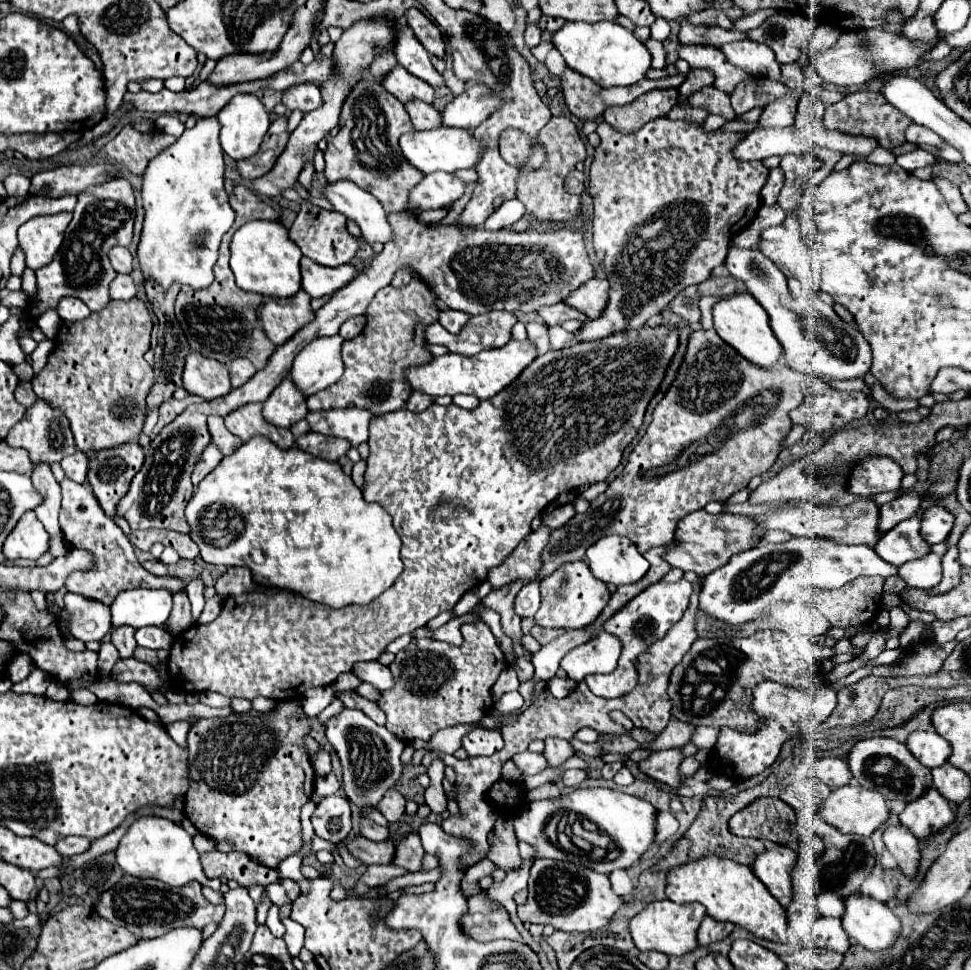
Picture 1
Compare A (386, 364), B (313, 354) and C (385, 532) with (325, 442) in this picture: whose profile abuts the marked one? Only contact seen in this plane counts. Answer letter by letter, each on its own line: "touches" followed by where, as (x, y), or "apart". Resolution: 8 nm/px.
A: apart
B: apart
C: touches (314, 455)

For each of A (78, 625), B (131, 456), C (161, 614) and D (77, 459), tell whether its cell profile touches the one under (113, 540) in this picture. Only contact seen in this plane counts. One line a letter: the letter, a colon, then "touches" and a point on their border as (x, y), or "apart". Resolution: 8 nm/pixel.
A: touches (89, 597)
B: touches (103, 510)
C: touches (141, 587)
D: touches (75, 481)

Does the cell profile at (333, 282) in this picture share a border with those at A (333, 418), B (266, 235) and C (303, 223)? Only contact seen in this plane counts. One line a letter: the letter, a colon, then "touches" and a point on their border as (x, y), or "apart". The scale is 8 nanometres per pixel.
A: apart
B: touches (300, 272)
C: touches (324, 265)

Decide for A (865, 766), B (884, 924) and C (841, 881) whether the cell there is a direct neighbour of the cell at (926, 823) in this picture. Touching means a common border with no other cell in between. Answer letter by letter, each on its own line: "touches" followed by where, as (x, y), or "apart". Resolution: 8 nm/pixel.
A: touches (920, 793)
B: apart
C: apart

